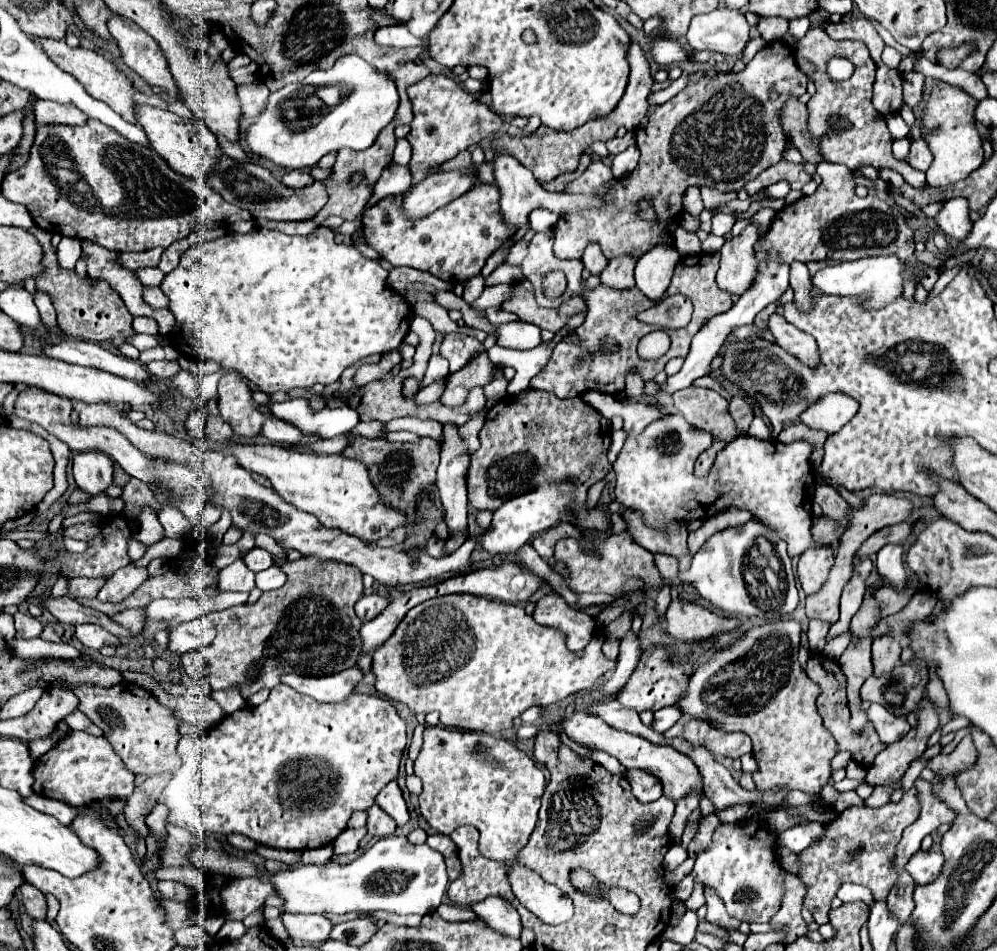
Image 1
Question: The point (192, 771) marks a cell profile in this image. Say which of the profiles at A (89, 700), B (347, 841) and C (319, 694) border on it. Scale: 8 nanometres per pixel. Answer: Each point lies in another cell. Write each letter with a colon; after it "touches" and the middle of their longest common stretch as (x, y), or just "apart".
A: touches (176, 764)
B: touches (338, 835)
C: touches (313, 697)

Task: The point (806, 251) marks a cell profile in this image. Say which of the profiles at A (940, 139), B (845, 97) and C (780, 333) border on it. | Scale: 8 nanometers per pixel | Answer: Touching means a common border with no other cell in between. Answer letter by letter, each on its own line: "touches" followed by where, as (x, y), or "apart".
A: apart
B: touches (841, 164)
C: apart

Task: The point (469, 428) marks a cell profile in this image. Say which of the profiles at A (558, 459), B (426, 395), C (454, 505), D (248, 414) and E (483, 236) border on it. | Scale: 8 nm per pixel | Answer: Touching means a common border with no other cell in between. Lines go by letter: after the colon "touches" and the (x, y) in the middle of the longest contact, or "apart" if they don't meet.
A: touches (479, 433)
B: apart
C: touches (463, 440)
D: apart
E: apart

